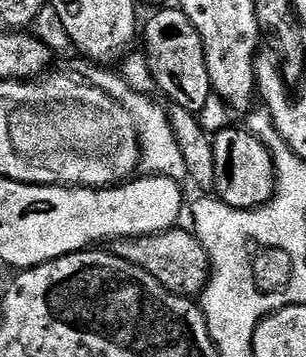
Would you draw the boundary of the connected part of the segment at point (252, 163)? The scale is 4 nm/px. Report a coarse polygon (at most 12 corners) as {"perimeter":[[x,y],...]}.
{"perimeter":[[248,129],[213,136],[214,191],[236,209],[274,196],[274,159]]}

